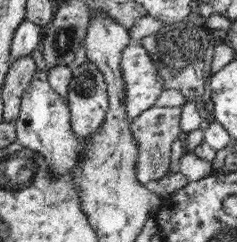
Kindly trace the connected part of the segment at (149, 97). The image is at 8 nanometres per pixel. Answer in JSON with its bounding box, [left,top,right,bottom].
[121,43,164,120]

